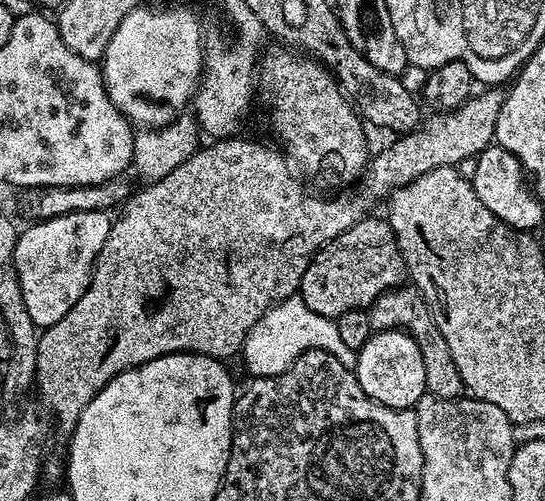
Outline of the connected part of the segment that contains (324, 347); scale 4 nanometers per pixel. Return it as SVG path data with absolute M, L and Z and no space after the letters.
M290 297L273 304L264 317L249 330L243 356L245 355L245 367L250 371L250 376L260 377L283 373L304 351L326 351L343 361L343 365L352 368L357 365L357 352L343 345L336 322L307 309L300 297Z

